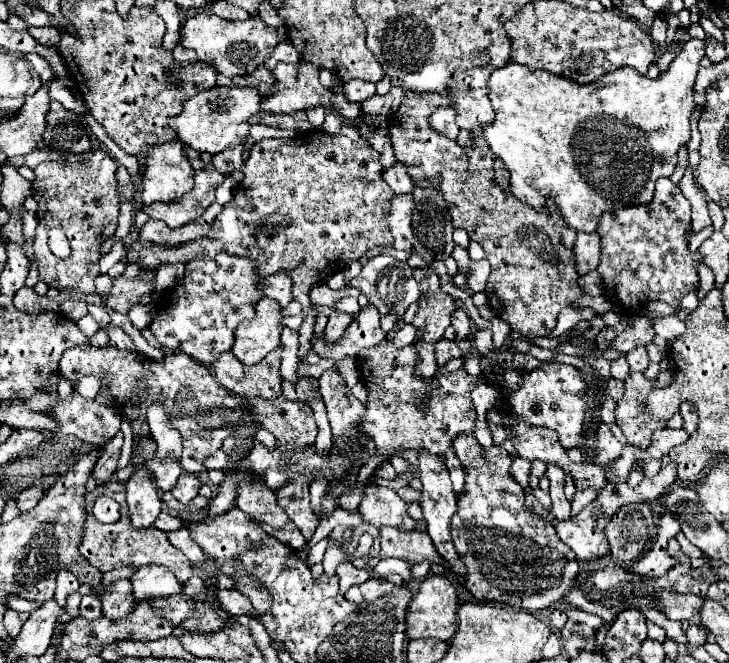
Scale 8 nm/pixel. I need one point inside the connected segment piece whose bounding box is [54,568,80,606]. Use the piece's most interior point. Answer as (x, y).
(66, 582)

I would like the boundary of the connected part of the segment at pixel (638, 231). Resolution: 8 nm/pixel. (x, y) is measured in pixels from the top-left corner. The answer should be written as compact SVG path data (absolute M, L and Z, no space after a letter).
M660 178L656 182L656 194L652 198L652 204L646 206L626 206L620 210L608 210L602 214L602 220L598 224L598 234L602 238L602 260L598 264L598 272L604 280L604 290L608 300L622 302L626 310L632 310L636 306L644 306L650 300L664 300L670 306L678 308L680 298L690 292L698 290L698 262L702 256L698 252L688 252L686 242L686 228L690 226L690 204L680 192L676 184L670 182L670 178Z

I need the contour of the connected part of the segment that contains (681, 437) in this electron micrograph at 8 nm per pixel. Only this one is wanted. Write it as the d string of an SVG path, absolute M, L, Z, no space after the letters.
M662 428L662 430L656 430L652 434L652 442L648 446L648 458L662 458L664 454L670 452L670 448L682 444L688 440L688 434L684 430L670 430L670 428Z

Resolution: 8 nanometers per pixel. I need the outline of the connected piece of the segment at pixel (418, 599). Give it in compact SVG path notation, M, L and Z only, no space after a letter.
M428 576L418 592L414 594L408 612L406 612L406 636L410 640L418 640L418 638L436 638L442 642L448 642L454 632L456 632L456 612L460 606L460 598L458 598L458 588L456 584L446 578L446 576Z

